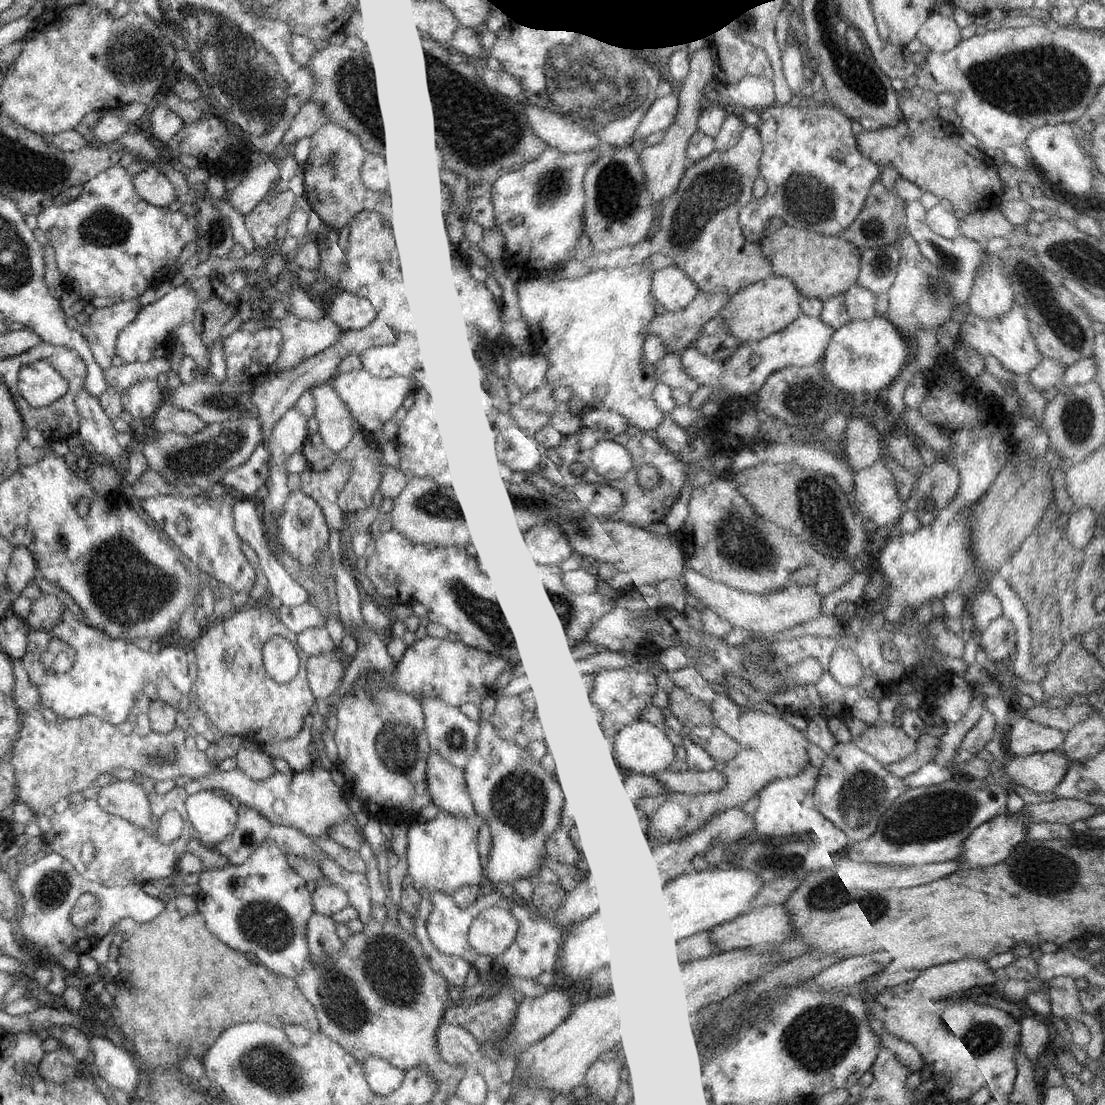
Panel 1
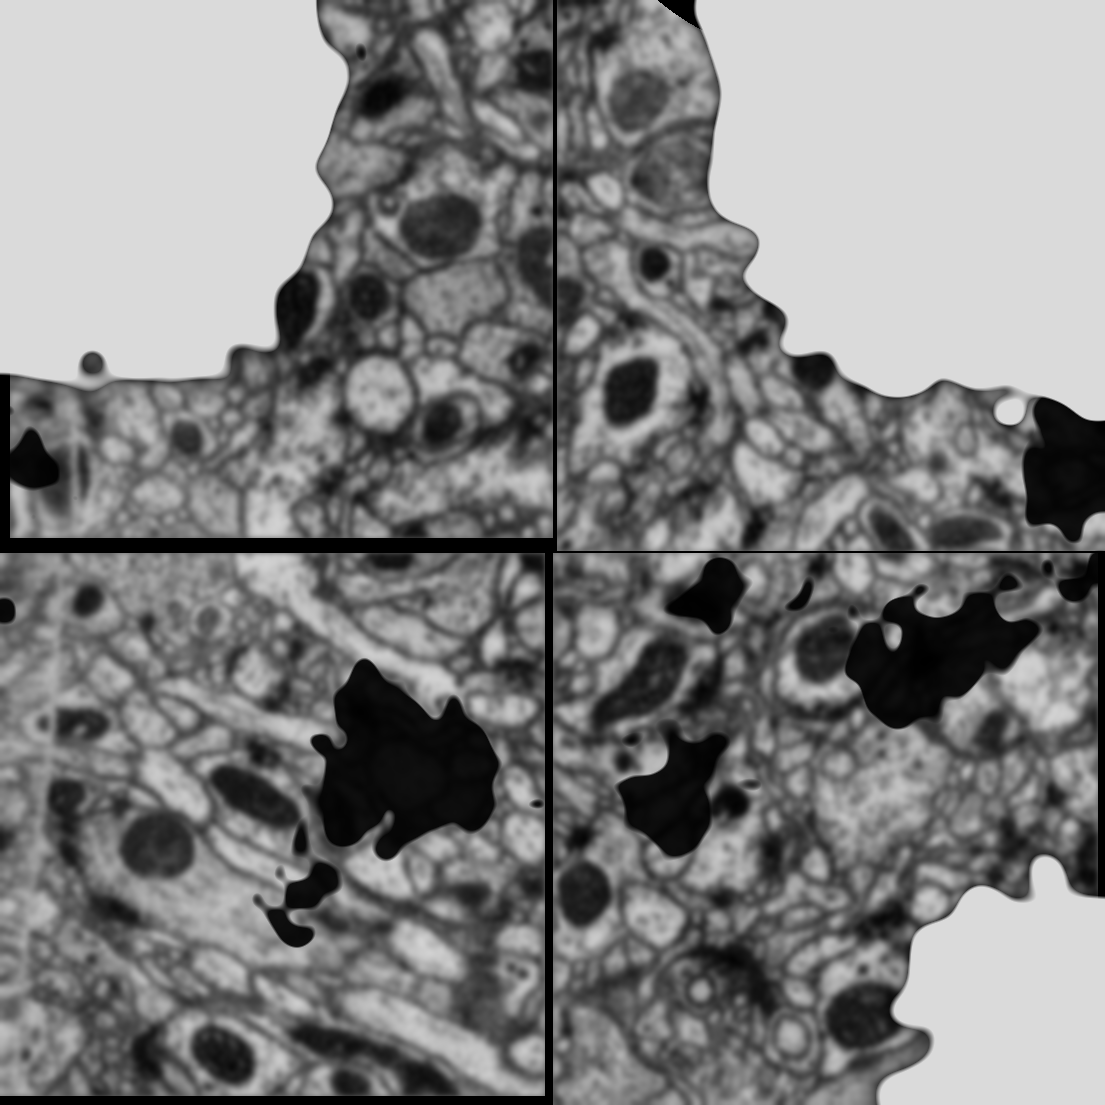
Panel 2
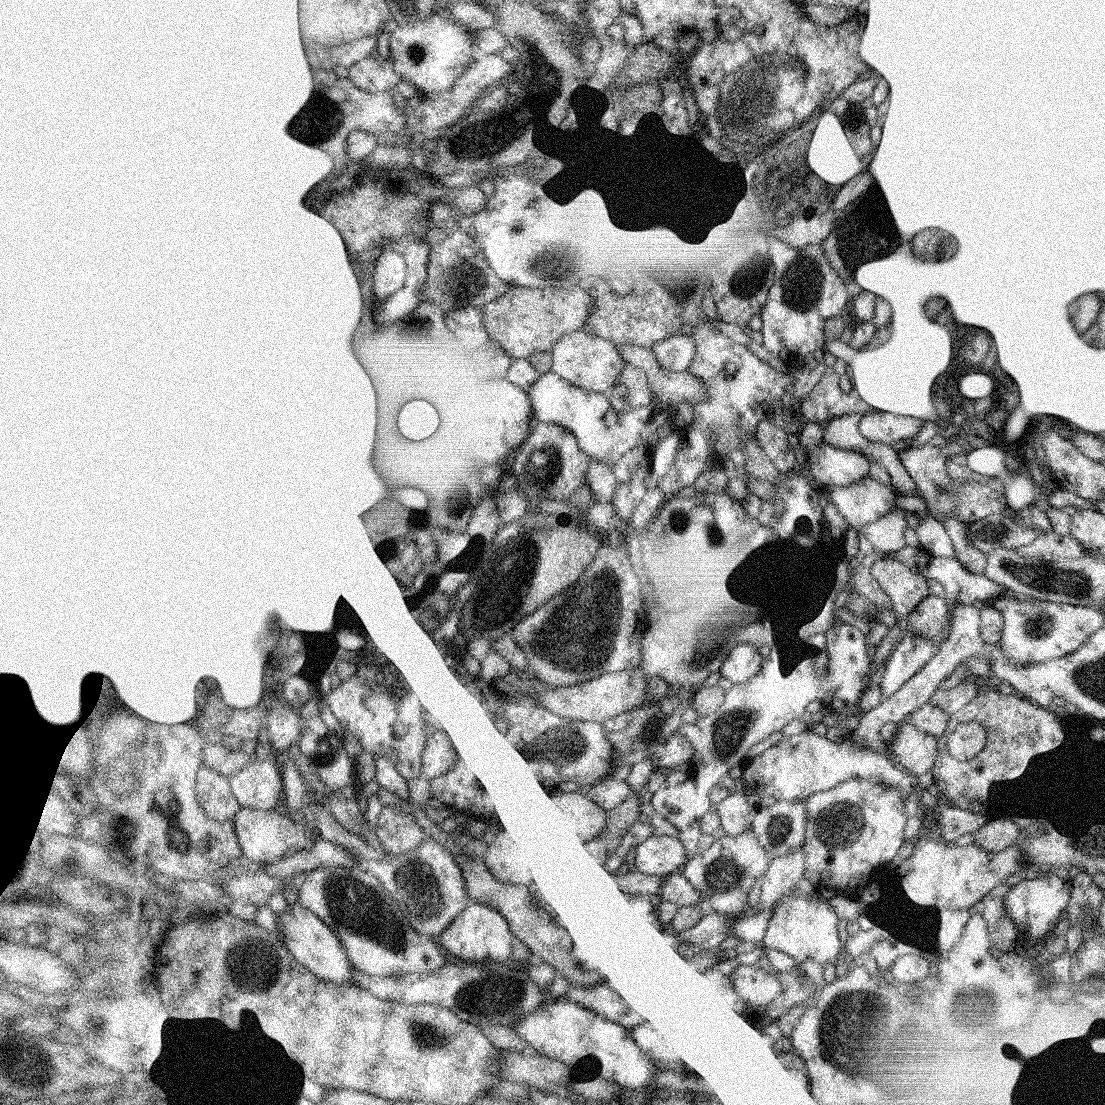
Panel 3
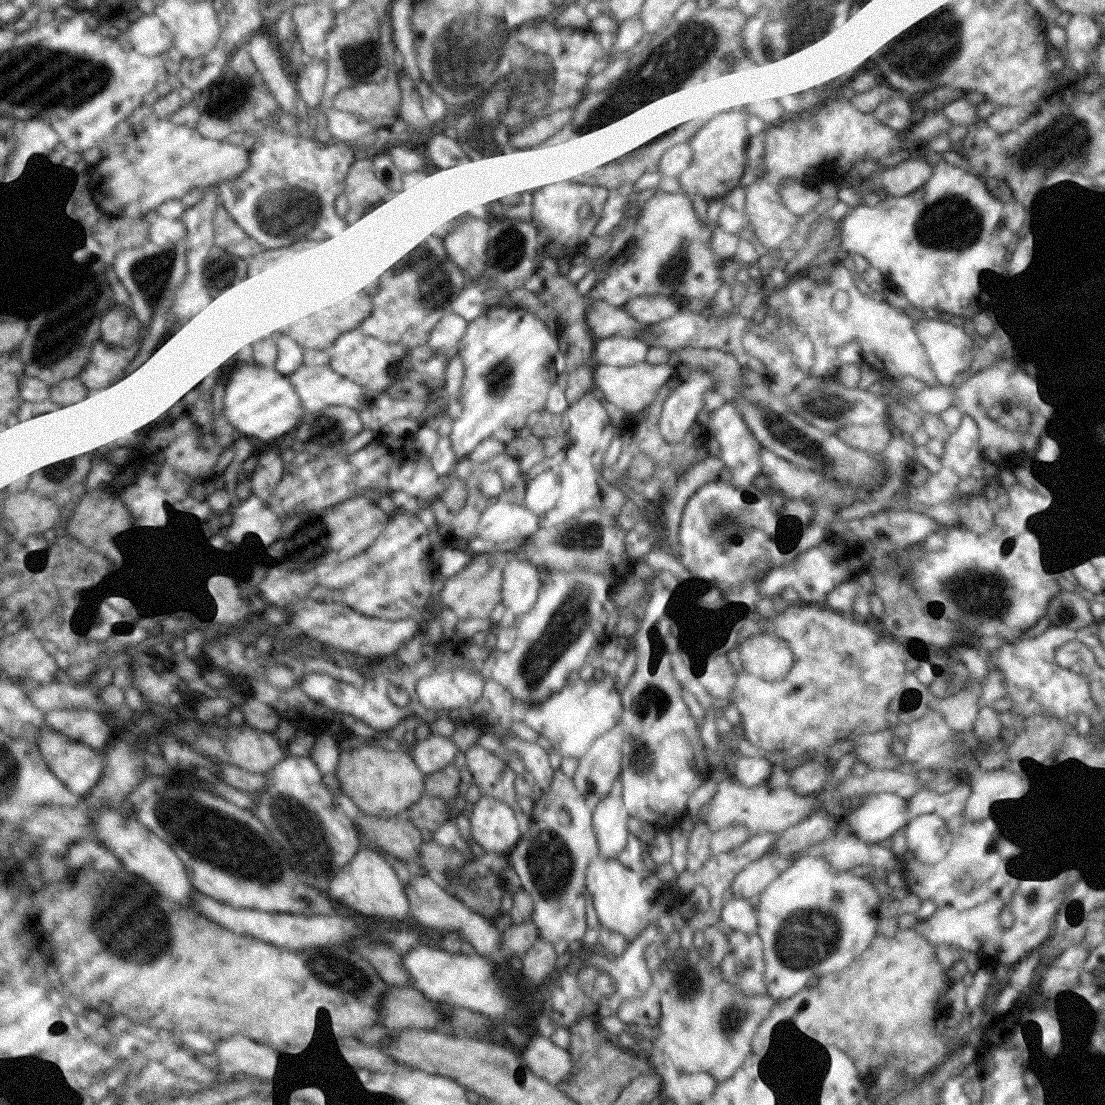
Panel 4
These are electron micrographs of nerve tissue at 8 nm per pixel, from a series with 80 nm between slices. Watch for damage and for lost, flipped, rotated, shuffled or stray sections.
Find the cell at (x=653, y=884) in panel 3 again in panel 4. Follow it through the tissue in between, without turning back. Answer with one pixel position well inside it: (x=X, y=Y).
(x=433, y=857)

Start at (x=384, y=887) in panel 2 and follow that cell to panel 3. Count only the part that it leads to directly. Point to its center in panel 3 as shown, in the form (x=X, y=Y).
(x=478, y=933)

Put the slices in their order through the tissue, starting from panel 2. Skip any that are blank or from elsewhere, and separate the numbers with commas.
2, 4, 1, 3

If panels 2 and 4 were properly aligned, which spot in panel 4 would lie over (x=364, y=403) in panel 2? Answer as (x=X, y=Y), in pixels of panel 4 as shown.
(x=244, y=407)

